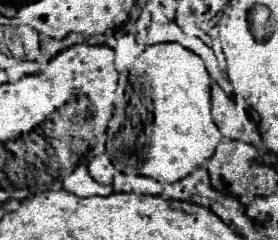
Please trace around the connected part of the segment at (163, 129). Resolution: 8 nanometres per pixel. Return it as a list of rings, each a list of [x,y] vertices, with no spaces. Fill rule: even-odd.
[[[157,43],[147,47],[135,59],[133,69],[125,77],[125,107],[115,127],[113,145],[109,151],[115,169],[121,173],[139,173],[167,185],[201,167],[223,139],[211,117],[211,85],[213,79],[207,73],[205,63],[195,53],[177,43]]]

